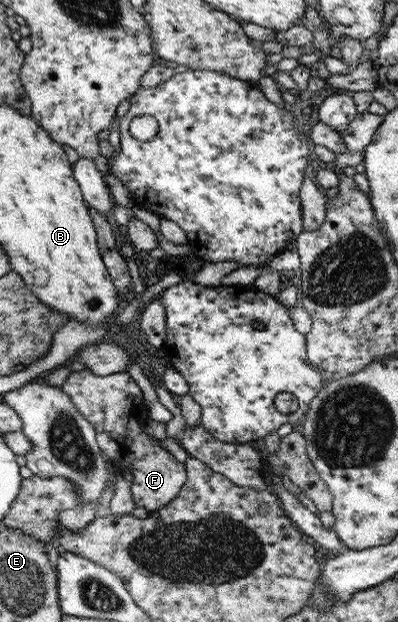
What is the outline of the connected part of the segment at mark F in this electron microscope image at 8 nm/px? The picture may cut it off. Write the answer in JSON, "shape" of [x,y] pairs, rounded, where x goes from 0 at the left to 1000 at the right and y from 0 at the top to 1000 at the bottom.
{"shape":[[[211,592],[178,598],[151,624],[178,638],[198,662],[239,685],[259,735],[279,741],[299,760],[334,760],[329,794],[342,815],[362,815],[382,825],[430,810],[450,796],[452,785],[470,777],[470,751],[462,751],[465,744],[442,741],[392,706],[357,696],[352,674],[362,664],[362,645],[352,621],[342,619],[329,601],[317,596],[251,605]]]}

